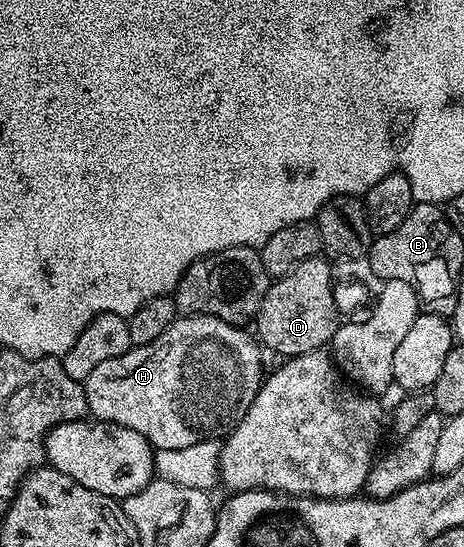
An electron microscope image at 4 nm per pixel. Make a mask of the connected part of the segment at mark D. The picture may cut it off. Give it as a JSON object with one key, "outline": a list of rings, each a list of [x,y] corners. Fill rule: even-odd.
{"outline":[[[316,256],[297,264],[293,272],[272,281],[253,319],[254,333],[268,351],[271,349],[289,359],[305,352],[323,350],[330,343],[341,324],[341,315],[334,303],[336,283],[332,281],[331,265],[326,257]]]}

